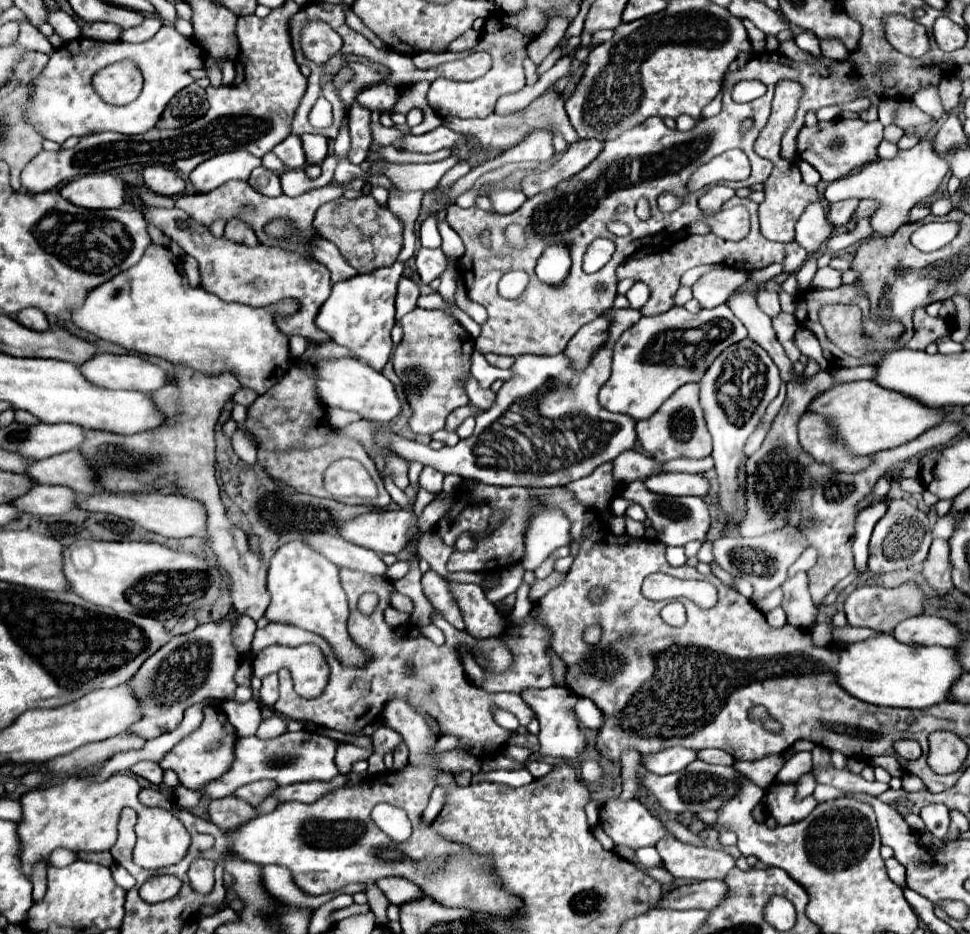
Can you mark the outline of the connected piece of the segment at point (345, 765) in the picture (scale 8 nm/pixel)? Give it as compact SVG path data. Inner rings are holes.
M341 743L337 749L337 757L335 757L335 765L339 769L339 773L351 773L353 763L361 761L361 759L369 759L373 751L365 749L365 747L357 747L357 745L349 745L349 743Z

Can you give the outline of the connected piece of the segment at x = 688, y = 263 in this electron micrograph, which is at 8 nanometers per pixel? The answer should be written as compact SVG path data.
M733 197L727 203L735 203L735 205L745 205L747 209L751 209L751 233L741 239L739 243L731 243L731 241L723 241L715 235L689 235L681 241L677 241L675 245L667 247L663 253L651 253L643 259L627 259L625 263L619 265L617 269L617 281L625 279L625 277L633 277L637 281L643 281L649 285L651 289L651 299L647 301L647 305L641 309L643 315L659 315L665 313L667 309L673 307L673 295L679 289L679 279L681 275L697 265L703 263L719 263L725 267L735 267L735 269L761 269L767 267L771 263L781 263L783 265L783 273L791 275L795 271L799 271L799 267L805 263L805 259L809 257L809 253L799 245L799 243L773 243L769 239L765 239L759 231L759 221L757 221L757 203L751 199L741 199L741 197Z

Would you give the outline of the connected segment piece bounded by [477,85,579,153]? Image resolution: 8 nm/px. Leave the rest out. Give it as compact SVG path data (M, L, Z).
M551 85L541 97L537 97L531 105L527 105L525 109L521 111L515 111L511 115L489 115L485 119L477 119L477 135L479 135L479 143L487 149L487 151L495 151L495 153L503 153L507 149L511 149L513 145L517 145L527 131L531 129L547 129L551 131L553 135L559 133L567 143L575 143L579 141L575 129L571 127L569 123L569 117L563 109L563 97L561 97L561 91L557 89L557 85Z

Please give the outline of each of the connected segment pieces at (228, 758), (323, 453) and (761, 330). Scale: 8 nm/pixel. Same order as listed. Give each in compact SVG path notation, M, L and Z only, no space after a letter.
M215 703L215 705L205 707L205 719L203 719L201 727L197 731L193 731L191 735L187 735L181 743L177 743L159 761L159 765L163 769L173 769L179 775L181 785L201 791L205 785L219 779L223 773L227 773L231 769L231 765L235 761L235 743L237 743L237 731L229 723L223 709Z
M337 437L333 443L329 445L323 445L319 449L309 449L309 451L285 451L285 453L267 453L263 449L259 449L259 459L257 463L277 481L283 481L287 483L289 487L293 487L295 491L299 493L307 493L307 495L315 495L315 497L329 497L329 493L323 489L323 473L325 469L337 461L337 459L343 459L343 457L351 457L351 459L357 459L365 465L365 469L369 471L369 475L375 479L377 487L379 487L379 497L373 499L373 501L367 501L367 505L373 505L373 507L379 507L379 509L385 509L389 503L391 503L391 497L389 493L385 491L385 485L383 485L383 479L379 477L377 473L377 467L375 463L367 457L367 453L361 449L359 443L351 441L351 439L345 439L345 437Z
M741 291L741 293L733 295L733 297L727 301L727 305L729 305L731 311L735 313L735 317L739 317L739 319L743 321L743 325L747 327L749 339L753 339L755 343L759 343L759 345L769 353L769 357L775 361L775 365L779 367L781 377L783 377L785 383L789 383L789 381L793 381L793 379L799 379L799 381L805 379L803 375L797 377L797 375L793 373L793 363L791 363L791 359L785 355L781 343L779 343L777 337L775 337L775 331L773 331L773 327L771 327L771 317L767 317L767 315L759 309L759 305L757 305L757 301L755 301L755 297L753 297L751 293Z

